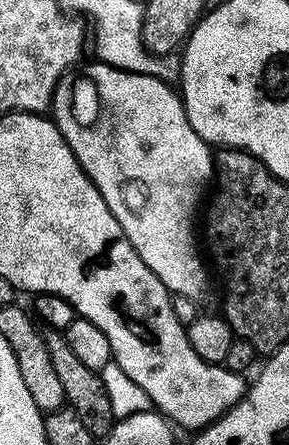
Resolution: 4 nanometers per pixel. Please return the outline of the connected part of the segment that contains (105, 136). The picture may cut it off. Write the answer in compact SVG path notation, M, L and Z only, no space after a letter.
M95 62L77 77L76 87L68 77L57 83L50 108L55 125L154 277L172 295L199 300L208 279L204 276L204 263L196 252L196 206L208 178L211 175L213 178L214 155L208 152L211 151L209 144L190 125L181 96L173 88L172 92L152 73L126 71L111 63Z

